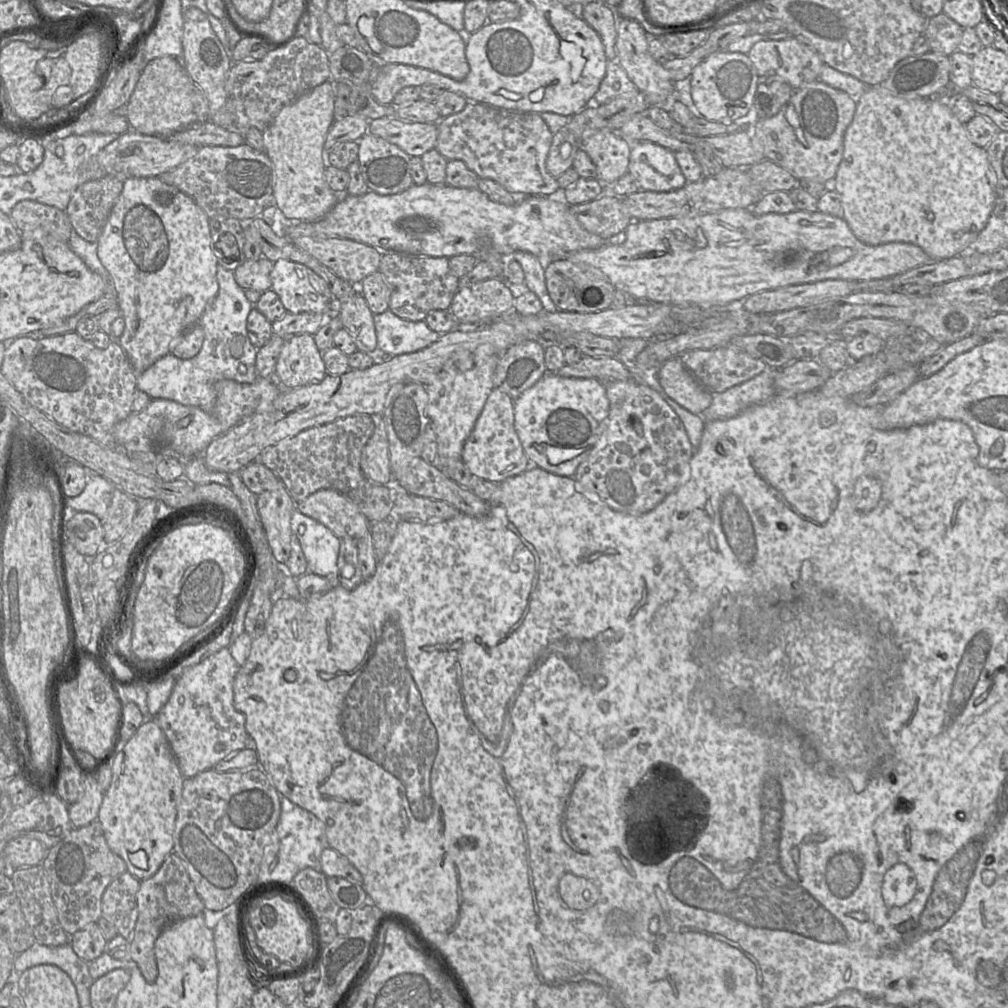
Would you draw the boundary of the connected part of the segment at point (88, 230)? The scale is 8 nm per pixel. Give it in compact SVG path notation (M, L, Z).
M107 175L81 184L65 210L72 229L84 240L94 243L123 189L123 182Z

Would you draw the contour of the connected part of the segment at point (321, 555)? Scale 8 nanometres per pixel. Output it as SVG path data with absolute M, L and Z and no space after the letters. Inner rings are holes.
M298 509L291 517L291 531L300 542L307 560L307 572L322 577L336 576L340 539L325 525Z

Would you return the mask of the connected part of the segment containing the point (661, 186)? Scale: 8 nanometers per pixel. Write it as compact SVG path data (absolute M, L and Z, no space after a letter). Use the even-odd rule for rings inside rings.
M632 142L628 173L635 178L640 190L669 192L682 188L688 183L676 161L674 152L652 142Z

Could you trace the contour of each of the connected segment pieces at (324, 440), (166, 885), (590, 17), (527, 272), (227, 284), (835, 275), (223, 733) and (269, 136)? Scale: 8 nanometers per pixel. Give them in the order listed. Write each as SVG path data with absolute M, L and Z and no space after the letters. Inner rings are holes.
M352 415L283 439L264 449L257 460L284 483L295 503L300 503L321 489L336 490L355 503L372 524L391 517L395 502L395 486L380 485L368 480L360 467L363 448L374 431L372 416Z
M174 852L166 856L153 876L140 881L136 894L138 918L128 943L128 952L131 961L139 967L145 980L152 983L158 976L154 944L162 930L175 921L203 914L206 908L195 890L183 861Z
M591 2L579 7L578 13L598 33L608 60L617 60L615 9L605 4Z
M524 251L513 252L507 255L507 259L516 260L521 265L524 272L524 288L538 296L544 311L549 313L559 311L546 287L545 263L548 261L543 261L537 256Z
M218 264L217 295L207 304L198 323L204 331L204 341L197 355L190 359L181 359L169 353L159 358L149 368L137 375L137 389L145 392L151 399L168 399L187 406L194 406L205 412L211 412L216 402L215 384L224 379L238 383L251 384L258 378L256 355L258 349L250 342L247 332L247 318L252 304L245 296L234 278L234 271L229 271ZM236 335L244 338L243 354L240 358L232 357L230 342Z
M723 209L712 213L684 215L675 218L661 218L656 220L631 221L624 230L626 240L622 244L607 244L596 248L576 251L567 256L574 263L584 263L598 269L617 290L621 290L634 302L660 302L672 305L701 305L719 306L739 304L749 295L786 286L812 283L828 279L842 279L853 281L866 281L890 278L902 274L913 268L931 262L929 255L919 246L907 242L889 242L880 245L869 245L860 241L849 228L842 216L834 216L823 212L808 212L795 210L786 214L769 213L754 215L750 209Z
M229 648L220 649L215 654L184 671L176 680L168 701L153 718L165 733L185 778L191 778L200 772L212 769L231 752L246 748L249 734L245 728L245 716L234 706L234 680L239 668Z
M328 80L281 108L262 132L264 152L274 169L273 196L277 206L290 222L315 222L323 218L337 203L339 195L341 196L329 187L324 175L327 166L324 143L334 121L334 92L332 81Z

